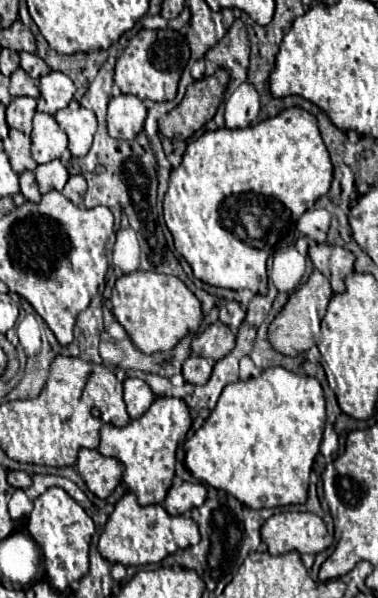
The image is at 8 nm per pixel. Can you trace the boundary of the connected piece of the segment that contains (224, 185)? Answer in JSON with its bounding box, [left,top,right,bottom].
[163,107,333,291]

